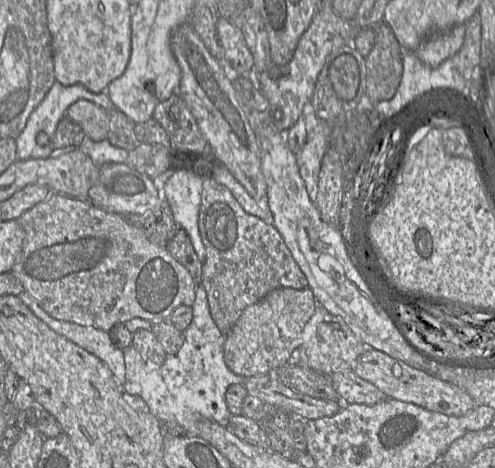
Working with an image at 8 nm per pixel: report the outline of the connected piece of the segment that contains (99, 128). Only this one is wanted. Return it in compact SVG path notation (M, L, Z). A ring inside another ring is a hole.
M78 100L66 111L66 118L79 124L85 135L94 141L107 140L109 133L108 111L88 100Z

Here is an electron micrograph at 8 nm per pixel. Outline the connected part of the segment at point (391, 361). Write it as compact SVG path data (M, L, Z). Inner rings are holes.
M366 348L355 361L352 370L360 378L376 386L388 398L413 403L429 411L462 416L476 406L474 399L458 386L415 369L382 351Z

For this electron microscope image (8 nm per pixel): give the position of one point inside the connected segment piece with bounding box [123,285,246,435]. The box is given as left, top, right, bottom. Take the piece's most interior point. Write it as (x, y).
(191, 384)

